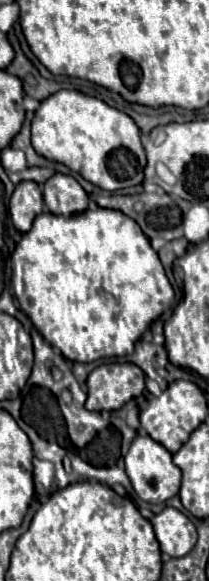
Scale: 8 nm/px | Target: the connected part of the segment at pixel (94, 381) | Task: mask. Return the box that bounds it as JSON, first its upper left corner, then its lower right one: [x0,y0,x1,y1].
[85,363,145,411]

